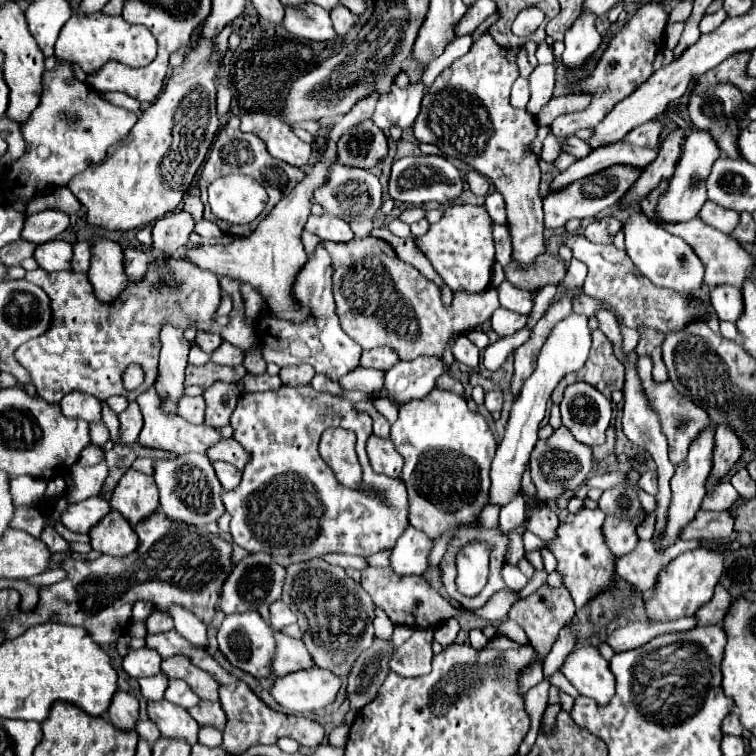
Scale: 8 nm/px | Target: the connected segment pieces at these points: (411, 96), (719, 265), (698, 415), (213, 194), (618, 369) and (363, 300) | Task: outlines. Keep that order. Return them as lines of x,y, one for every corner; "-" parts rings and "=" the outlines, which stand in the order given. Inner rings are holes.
410,81
406,87
392,85
388,93
380,95
372,121
382,131
388,131
392,125
402,129
412,127
416,115
420,113
420,101
424,97
424,81
=
694,217
694,219
684,221
684,223
660,223
660,225
668,233
672,233
676,237
682,237
694,249
694,253
700,257
700,261
704,265
704,281
710,289
720,285
720,283
742,287
744,279
752,273
752,267
754,267
752,255
746,249
742,249
740,243
736,243
730,235
724,235
718,229
706,225
700,217
=
646,355
638,357
636,363
638,363
638,369
640,369
644,391
646,391
648,399
650,399
650,405
654,409
658,409
662,431
668,437
668,453
670,453
672,465
678,465
678,463
684,461
684,455
688,453
688,443
692,443
692,439
696,439
696,435
710,423
708,413
702,407
698,407
692,399
688,399
686,395
678,393
670,381
662,381
662,383
654,381
652,367
650,367
650,357
646,357
=
238,173
216,179
208,187
208,195
212,213
232,225
248,225
260,215
260,207
268,203
264,187
248,175
=
600,329
592,331
592,346
586,365
581,371
566,375
558,383
551,395
552,403
560,403
566,387
579,381
592,383
598,391
608,395
608,399
610,399
612,391
622,389
622,385
624,385
624,367
614,357
612,343
=
364,237
364,239
352,239
350,243
324,243
326,251
332,257
334,267
334,299
336,299
336,313
340,317
340,325
346,335
350,335
362,349
374,349
374,347
390,347
398,353
400,359
416,359
416,357
442,357
448,341
454,335
464,335
472,331
474,327
482,325
492,317
492,313
498,309
498,294
494,287
489,287
478,295
470,293
454,293
452,303
444,305
440,301
440,287
432,281
428,281
414,265
402,263
394,249
376,237

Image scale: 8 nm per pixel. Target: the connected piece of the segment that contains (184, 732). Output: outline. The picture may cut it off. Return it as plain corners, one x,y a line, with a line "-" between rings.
160,699
160,701
148,701
146,711
148,711
148,717
154,719
162,735
188,739
190,745
198,743
198,737
196,737
198,723
190,717
190,713
184,707
170,703
166,699

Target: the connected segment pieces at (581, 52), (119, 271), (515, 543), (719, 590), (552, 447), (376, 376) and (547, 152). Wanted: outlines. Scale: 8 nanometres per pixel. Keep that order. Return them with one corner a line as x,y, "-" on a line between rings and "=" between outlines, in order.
582,11
582,15
572,23
572,27
564,33
566,51
562,53
562,61
566,67
580,67
602,43
600,33
596,31
596,15
592,11
=
108,239
92,241
92,261
88,269
88,279
94,287
98,301
114,301
126,287
126,273
122,263
122,247
=
520,527
516,531
512,531
508,537
510,537
510,549
506,551
506,562
512,565
516,565
522,557
524,557
524,547
520,543
520,533
524,531
526,527
=
718,583
714,589
714,597
700,607
700,611
696,611
696,619
698,619
698,627
706,627
706,625
720,625
724,611
728,611
728,603
732,603
730,593
=
562,425
548,439
540,439
530,455
530,475
542,501
562,497
566,491
576,491
592,471
592,449
574,439
574,435
=
356,367
350,373
342,375
338,383
346,391
362,391
368,395
378,395
380,387
384,387
384,373
380,369
=
550,129
550,131
548,131
548,137
546,137
546,141
544,141
544,147
542,147
540,157
542,157
544,161
548,161
548,163
554,163
554,159
558,157
558,153
560,153
560,141
554,137
554,133
552,133
552,129

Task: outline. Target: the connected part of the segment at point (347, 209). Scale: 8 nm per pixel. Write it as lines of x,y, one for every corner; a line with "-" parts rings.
334,163
330,167
328,179
324,185
320,185
314,191
314,199
322,205
326,213
332,213
344,221
354,221
354,219
372,219
376,211
382,205
382,185
376,175
372,175
366,169
358,167
346,167
340,163

